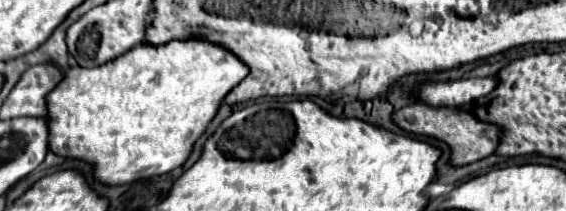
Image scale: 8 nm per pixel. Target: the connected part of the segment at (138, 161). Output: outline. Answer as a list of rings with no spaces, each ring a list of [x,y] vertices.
[[[169,42],[165,46],[141,44],[127,54],[97,66],[73,66],[47,94],[49,150],[63,158],[83,160],[93,166],[93,176],[105,186],[121,186],[141,178],[167,174],[191,154],[193,142],[217,114],[225,94],[247,76],[247,68],[231,52],[211,42]]]

